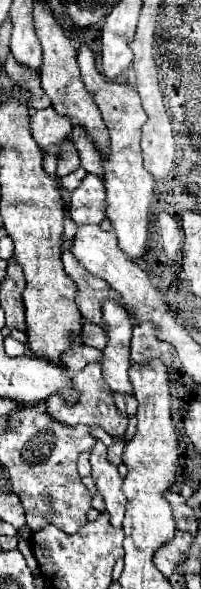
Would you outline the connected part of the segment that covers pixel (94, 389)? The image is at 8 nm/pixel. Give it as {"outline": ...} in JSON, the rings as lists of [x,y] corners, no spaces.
{"outline":[[[89,362],[81,372],[73,374],[73,382],[75,382],[75,388],[81,392],[79,406],[63,406],[63,402],[51,402],[51,406],[45,408],[47,414],[51,414],[53,418],[59,418],[59,422],[63,422],[67,426],[85,424],[85,426],[99,426],[99,428],[103,428],[115,440],[115,444],[109,446],[109,462],[115,464],[115,466],[123,464],[123,450],[125,450],[125,442],[123,440],[125,440],[129,416],[117,410],[115,400],[113,400],[113,390],[103,380],[99,362]]]}

